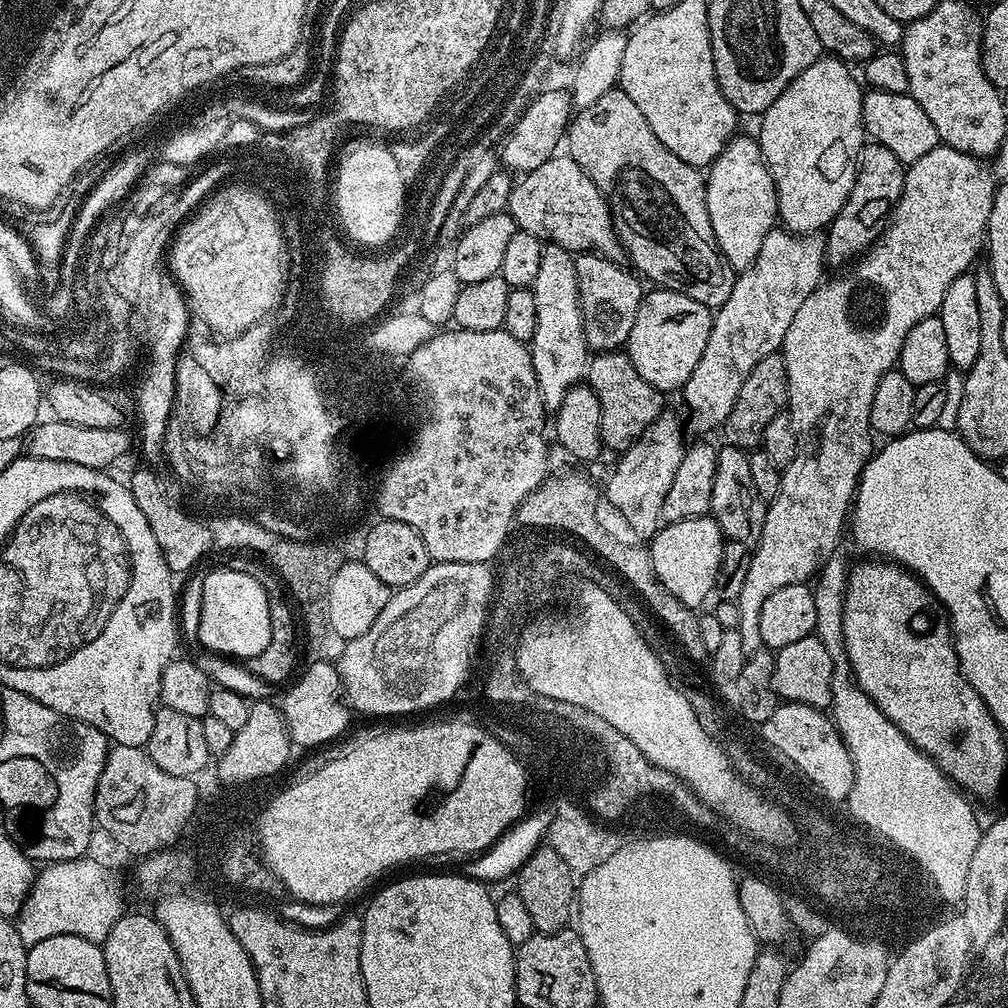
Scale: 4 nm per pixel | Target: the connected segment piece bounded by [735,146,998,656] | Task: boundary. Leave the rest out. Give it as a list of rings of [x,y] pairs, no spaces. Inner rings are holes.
[[[937,146],[934,150],[930,150],[930,154],[922,154],[922,158],[918,158],[918,162],[907,165],[900,201],[896,203],[896,208],[892,212],[888,223],[884,225],[884,231],[881,232],[879,240],[867,252],[863,253],[855,263],[845,267],[843,271],[836,274],[833,280],[825,279],[817,284],[810,294],[810,298],[806,298],[806,302],[802,302],[802,307],[798,309],[798,314],[794,314],[794,322],[790,322],[790,330],[786,330],[786,338],[782,345],[786,378],[788,379],[786,412],[787,415],[791,416],[792,425],[796,431],[796,457],[792,464],[783,469],[780,477],[780,492],[767,505],[764,514],[764,525],[762,526],[762,538],[756,543],[755,548],[752,549],[750,571],[744,579],[742,594],[738,594],[738,598],[735,600],[739,611],[739,621],[736,628],[742,634],[742,650],[745,656],[754,654],[762,647],[762,634],[760,633],[762,602],[766,602],[766,598],[770,594],[774,594],[774,590],[782,590],[782,586],[803,584],[811,581],[819,573],[820,569],[824,567],[826,561],[831,556],[837,555],[839,548],[836,547],[840,544],[840,535],[843,532],[845,535],[846,532],[846,521],[850,516],[852,501],[856,494],[856,486],[860,483],[862,470],[865,464],[867,464],[869,456],[874,451],[874,445],[872,445],[874,433],[870,426],[870,402],[874,402],[874,390],[878,390],[878,382],[882,382],[885,374],[897,367],[900,351],[902,350],[902,342],[906,342],[906,334],[910,334],[910,330],[914,330],[914,326],[918,322],[922,322],[922,318],[939,313],[942,306],[942,298],[946,298],[946,289],[949,288],[950,282],[954,282],[954,278],[965,275],[977,263],[977,261],[975,262],[976,255],[979,252],[981,255],[982,249],[985,247],[992,199],[996,196],[998,184],[997,181],[992,181],[992,172],[984,164],[987,163],[981,157],[971,156],[947,146]]]

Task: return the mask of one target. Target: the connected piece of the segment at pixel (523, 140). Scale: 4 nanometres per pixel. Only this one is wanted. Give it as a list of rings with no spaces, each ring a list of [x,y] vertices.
[[[548,88],[537,96],[533,95],[523,105],[522,110],[524,113],[517,118],[516,125],[509,130],[508,137],[502,140],[498,148],[499,163],[512,174],[525,174],[537,170],[538,166],[557,155],[559,148],[556,147],[559,144],[561,147],[574,116],[572,93],[565,89],[563,92],[560,88]]]

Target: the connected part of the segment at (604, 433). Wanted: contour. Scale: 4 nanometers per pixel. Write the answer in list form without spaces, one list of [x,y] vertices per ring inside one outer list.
[[[617,350],[593,355],[588,361],[586,383],[589,388],[594,390],[594,394],[598,398],[601,445],[605,449],[613,448],[613,453],[619,454],[630,446],[634,446],[634,442],[638,442],[638,438],[642,438],[642,430],[646,430],[646,426],[650,426],[650,422],[654,422],[654,418],[658,418],[658,414],[665,411],[665,393],[650,386],[650,382],[646,382],[646,378],[642,378],[642,374],[638,374],[638,370],[634,370],[634,362],[630,362],[627,351]]]

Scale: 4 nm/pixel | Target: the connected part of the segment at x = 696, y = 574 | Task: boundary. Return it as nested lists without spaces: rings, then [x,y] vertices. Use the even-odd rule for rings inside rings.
[[[711,515],[686,518],[673,524],[665,523],[650,540],[652,565],[660,585],[670,590],[670,594],[674,594],[674,598],[678,598],[678,602],[687,608],[699,609],[699,604],[708,595],[713,595],[725,539],[719,522],[712,519]]]

